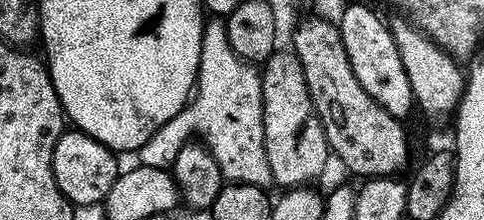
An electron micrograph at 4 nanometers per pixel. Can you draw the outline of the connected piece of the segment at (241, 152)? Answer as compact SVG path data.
M219 19L204 24L199 73L196 90L188 104L163 123L138 152L141 164L155 168L170 168L179 150L194 137L200 137L212 158L218 163L224 178L233 175L247 177L252 170L262 170L266 164L263 147L263 94L261 77L256 68L239 59L231 51L226 26Z

